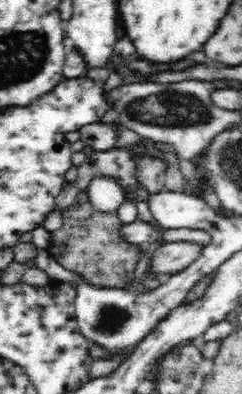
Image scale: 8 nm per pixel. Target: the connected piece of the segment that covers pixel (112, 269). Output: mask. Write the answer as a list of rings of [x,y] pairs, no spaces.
[[[79,196],[77,202],[61,211],[63,225],[51,232],[51,242],[46,248],[49,255],[58,261],[66,269],[78,273],[90,285],[98,288],[116,287],[126,288],[134,280],[134,270],[140,258],[140,245],[130,244],[124,235],[119,234],[119,228],[123,222],[118,217],[118,212],[100,212],[87,200],[86,196]]]

